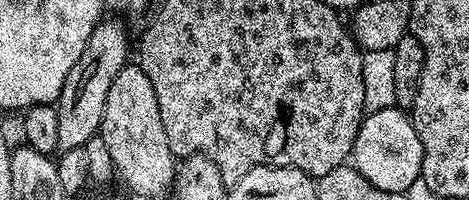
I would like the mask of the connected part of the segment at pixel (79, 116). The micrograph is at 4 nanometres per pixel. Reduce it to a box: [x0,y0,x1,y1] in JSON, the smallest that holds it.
[57,18,129,152]

